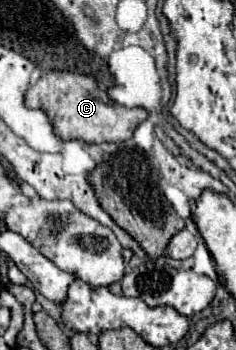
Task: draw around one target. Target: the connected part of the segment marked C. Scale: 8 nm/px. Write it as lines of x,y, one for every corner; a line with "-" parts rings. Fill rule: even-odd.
70,71
44,73
26,93
26,105
40,107
50,113
56,133
62,139
82,139
86,143
122,143
134,135
134,129
148,119
148,111
118,105
102,91
94,77

